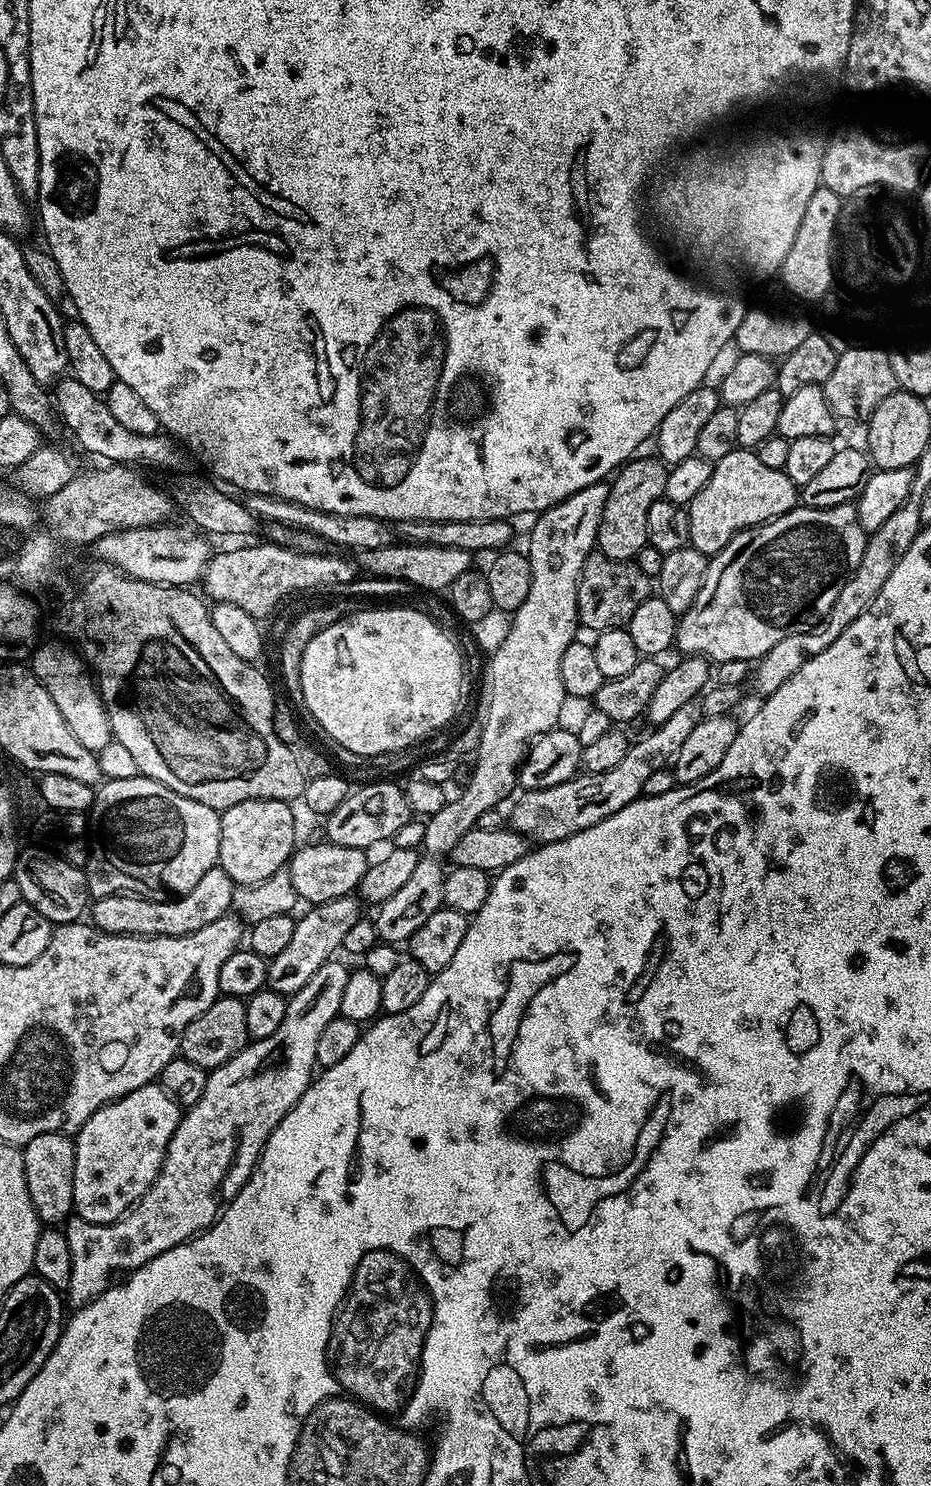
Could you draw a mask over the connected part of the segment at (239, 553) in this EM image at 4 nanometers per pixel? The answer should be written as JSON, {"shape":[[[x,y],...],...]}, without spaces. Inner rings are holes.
{"shape":[[[271,542],[252,544],[249,548],[236,548],[233,552],[220,552],[209,559],[202,577],[203,595],[209,601],[221,604],[234,602],[234,606],[246,610],[246,614],[257,618],[265,618],[276,607],[280,600],[287,598],[291,592],[304,592],[307,588],[336,588],[357,579],[358,568],[347,560],[347,555],[328,556],[324,552],[318,554],[302,554],[293,548],[278,546]]]}

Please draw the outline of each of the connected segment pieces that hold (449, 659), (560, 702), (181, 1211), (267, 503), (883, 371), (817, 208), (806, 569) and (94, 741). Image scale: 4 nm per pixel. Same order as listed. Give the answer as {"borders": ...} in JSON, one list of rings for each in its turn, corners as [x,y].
{"borders":[[[[372,606],[365,612],[359,610],[346,615],[344,619],[334,622],[332,626],[326,626],[326,630],[315,634],[310,639],[301,658],[301,688],[302,698],[305,700],[305,708],[317,719],[317,722],[326,730],[327,734],[334,738],[346,750],[354,750],[354,754],[369,756],[370,754],[399,753],[399,748],[408,748],[415,740],[431,734],[435,728],[440,728],[456,712],[460,704],[460,687],[465,687],[462,674],[463,658],[461,649],[456,649],[456,644],[443,632],[441,625],[432,620],[424,610],[416,608],[380,608],[384,606]]],[[[601,482],[591,484],[574,494],[567,496],[562,503],[539,513],[535,517],[536,525],[528,536],[526,555],[530,562],[530,594],[526,594],[526,602],[511,617],[512,625],[504,636],[504,641],[496,648],[492,661],[486,664],[486,682],[488,678],[488,709],[484,712],[484,724],[479,725],[480,742],[475,745],[474,757],[476,765],[472,768],[472,777],[468,785],[460,792],[460,797],[449,799],[448,803],[438,810],[438,814],[427,817],[424,826],[424,842],[422,852],[425,857],[442,856],[451,853],[452,847],[471,828],[477,827],[480,816],[496,808],[508,795],[513,795],[512,787],[518,784],[518,769],[533,740],[546,734],[551,728],[561,723],[560,711],[564,708],[566,693],[562,686],[562,653],[577,639],[578,617],[576,615],[576,591],[584,563],[593,555],[596,548],[598,526],[602,522],[602,514],[606,510],[606,498],[609,485]]],[[[335,959],[327,960],[306,981],[302,990],[287,997],[286,1018],[282,1018],[282,1026],[278,1026],[278,1030],[274,1030],[270,1038],[252,1040],[242,1051],[234,1054],[234,1058],[208,1072],[202,1098],[198,1098],[198,1102],[194,1102],[194,1106],[181,1115],[178,1130],[174,1130],[174,1138],[170,1138],[168,1143],[166,1158],[162,1162],[158,1178],[154,1178],[150,1190],[146,1190],[146,1194],[135,1206],[112,1224],[91,1224],[75,1214],[68,1217],[62,1231],[70,1246],[70,1282],[66,1289],[66,1300],[73,1309],[82,1308],[101,1296],[113,1283],[112,1275],[115,1272],[131,1273],[146,1262],[158,1258],[158,1254],[191,1240],[205,1228],[211,1227],[221,1208],[240,1193],[241,1186],[256,1169],[256,1162],[270,1134],[300,1101],[314,1079],[318,1068],[318,1038],[322,1029],[340,1015],[342,994],[346,990],[350,971],[349,965],[336,963]]],[[[251,493],[247,497],[246,503],[250,514],[257,516],[257,519],[268,524],[281,524],[290,526],[298,530],[306,530],[310,534],[318,534],[325,545],[337,544],[337,549],[356,548],[357,553],[366,550],[378,550],[382,546],[390,546],[394,543],[394,532],[385,521],[373,516],[359,516],[358,514],[330,514],[322,510],[314,510],[310,506],[302,506],[293,500],[283,500],[277,496],[267,496],[266,494]]],[[[848,346],[835,357],[836,365],[824,383],[824,397],[829,410],[837,421],[860,420],[871,416],[872,411],[890,394],[898,390],[898,383],[891,369],[889,353],[880,346]]],[[[823,186],[814,190],[810,197],[810,203],[802,214],[802,223],[798,226],[798,234],[794,234],[794,246],[790,246],[790,254],[786,254],[778,273],[778,280],[793,292],[791,295],[797,301],[819,302],[822,297],[833,291],[834,249],[838,244],[840,221],[846,212],[844,204],[841,196]]],[[[855,503],[843,504],[842,506],[832,506],[830,508],[806,508],[797,506],[792,511],[782,514],[777,520],[769,520],[767,524],[760,524],[756,528],[747,528],[745,532],[740,532],[731,542],[711,557],[708,562],[708,569],[704,575],[704,585],[702,590],[698,590],[698,598],[694,598],[685,612],[679,617],[676,625],[675,647],[681,648],[684,656],[702,656],[709,662],[721,662],[730,659],[744,659],[749,662],[759,661],[760,657],[766,655],[782,638],[786,638],[792,632],[802,634],[809,632],[816,627],[829,610],[838,602],[838,594],[842,594],[842,586],[858,570],[858,562],[862,562],[864,545],[866,543],[866,533],[864,527],[858,522]]],[[[42,644],[30,657],[30,671],[40,679],[42,686],[46,686],[50,698],[54,698],[54,706],[58,706],[62,718],[66,718],[66,726],[70,726],[74,738],[78,738],[78,742],[82,742],[86,750],[100,752],[110,739],[110,729],[95,679],[90,675],[85,661],[71,647],[68,649],[60,644]]]]}

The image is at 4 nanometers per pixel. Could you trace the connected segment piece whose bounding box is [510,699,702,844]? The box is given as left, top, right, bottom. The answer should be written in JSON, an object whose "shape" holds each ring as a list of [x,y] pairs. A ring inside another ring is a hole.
{"shape":[[[699,699],[686,702],[666,718],[666,722],[655,725],[649,736],[629,747],[626,758],[614,766],[614,770],[577,774],[571,780],[558,782],[558,786],[546,786],[546,790],[524,790],[515,797],[516,805],[512,808],[510,827],[514,832],[520,832],[529,841],[549,844],[562,838],[570,838],[598,822],[613,816],[622,806],[640,799],[650,774],[665,771],[675,760],[678,750],[686,742],[686,737],[694,731],[701,719]]]}

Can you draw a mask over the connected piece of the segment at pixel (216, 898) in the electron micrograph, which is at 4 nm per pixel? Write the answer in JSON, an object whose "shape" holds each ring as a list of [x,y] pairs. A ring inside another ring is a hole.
{"shape":[[[217,866],[206,870],[198,886],[194,886],[194,890],[184,896],[145,898],[135,894],[117,894],[93,899],[90,904],[90,920],[103,932],[110,934],[181,936],[194,930],[202,930],[202,926],[210,926],[210,922],[218,922],[218,918],[229,915],[233,911],[232,899],[236,888],[237,885],[233,884],[230,874],[226,874]]]}

